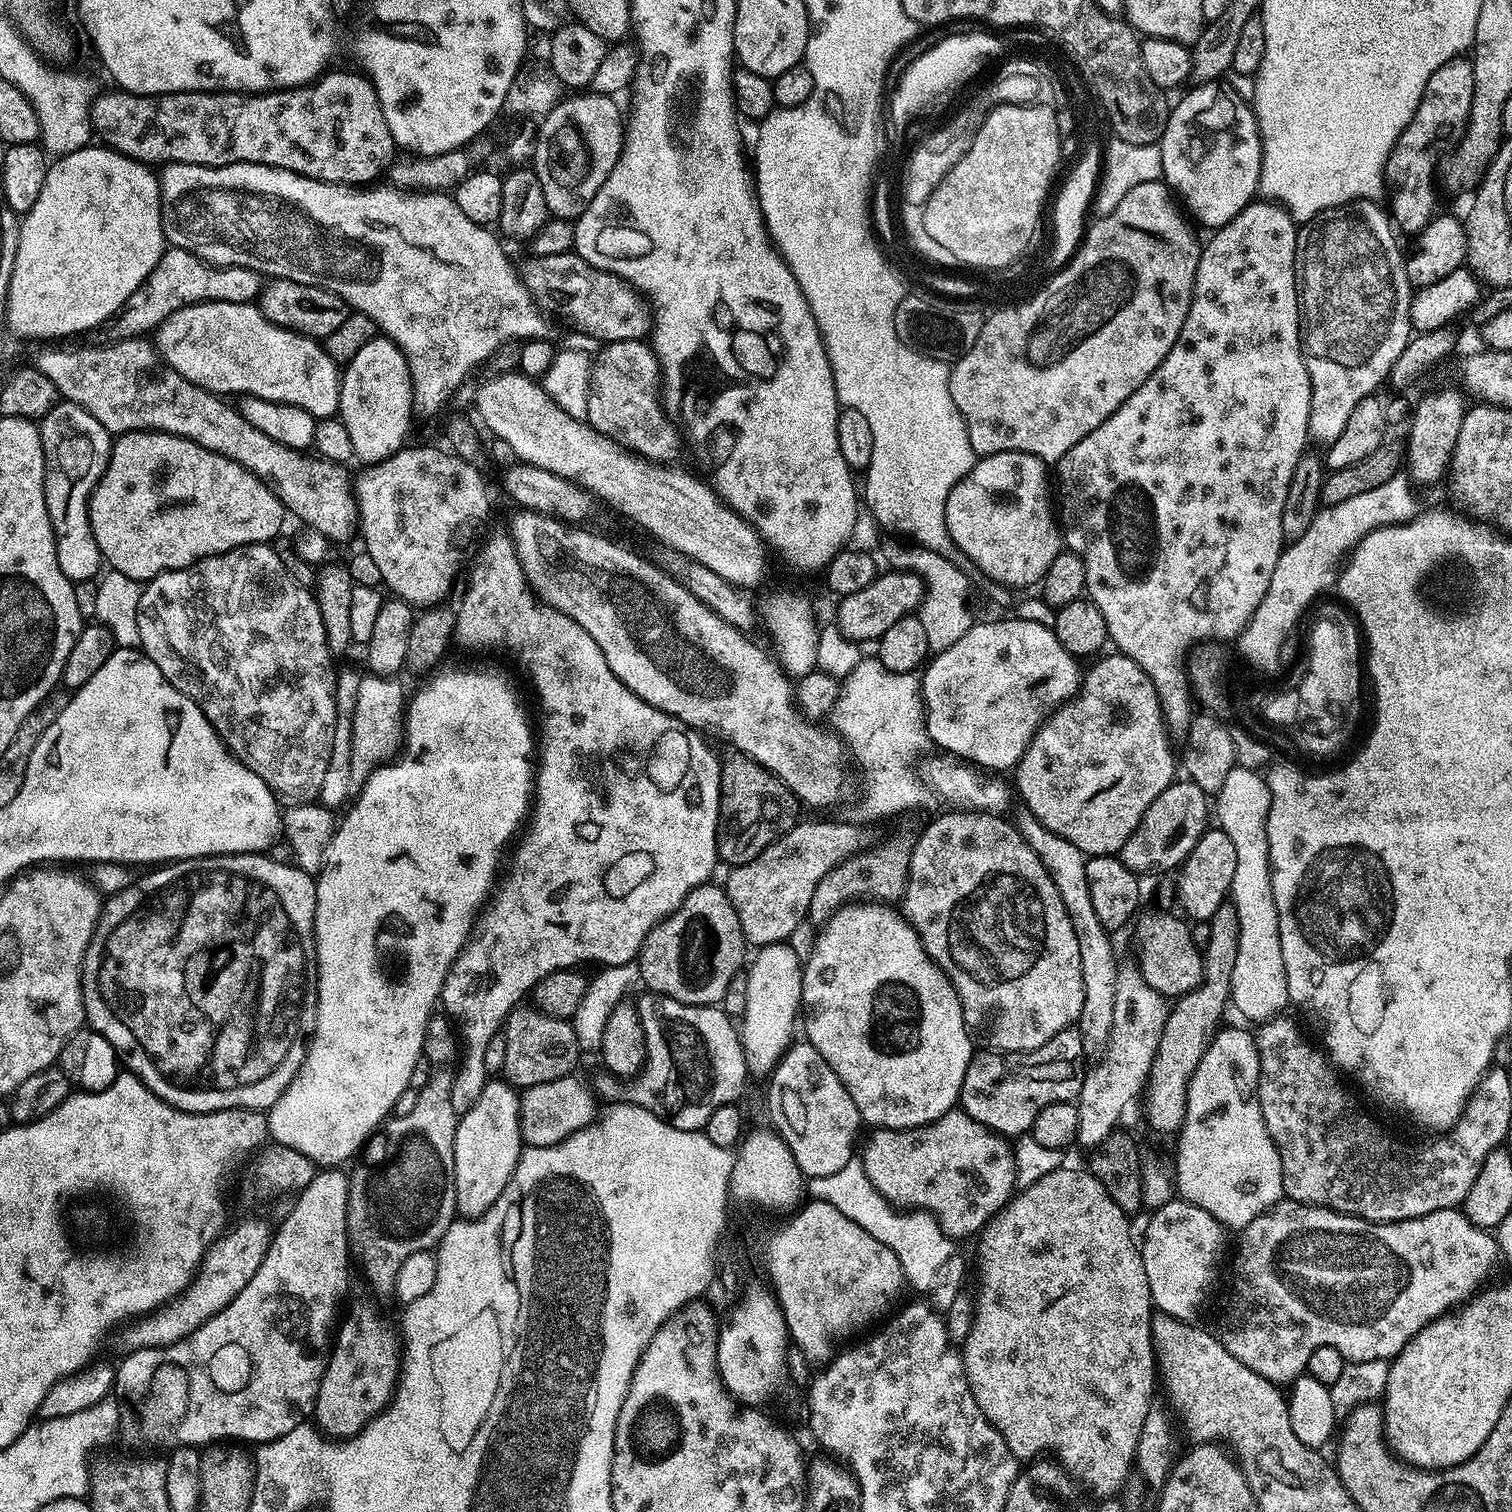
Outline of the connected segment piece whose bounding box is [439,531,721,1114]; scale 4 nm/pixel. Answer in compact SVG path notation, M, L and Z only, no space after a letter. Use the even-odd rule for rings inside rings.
M507 531L492 532L484 540L480 554L472 564L472 577L468 580L468 589L464 592L464 601L458 604L456 618L456 636L466 644L505 644L508 648L517 648L522 659L528 663L528 670L532 674L532 682L540 694L540 704L548 717L544 725L538 728L538 769L534 786L534 809L530 818L530 825L526 833L528 837L512 864L512 874L505 886L494 910L487 916L483 915L478 927L472 934L470 941L460 953L459 959L452 964L446 982L440 991L439 1003L443 1011L454 1021L458 1029L459 1039L462 1041L462 1056L464 1065L455 1069L450 1090L450 1106L454 1106L457 1114L463 1114L478 1102L478 1094L482 1094L485 1084L490 1079L489 1072L483 1068L483 1058L486 1046L490 1040L502 1032L504 1021L508 1019L513 1008L521 1003L524 995L531 993L540 980L555 971L575 969L580 964L631 964L640 955L640 947L644 945L646 934L655 924L659 924L683 902L690 890L707 884L713 879L712 871L718 865L716 855L716 831L720 821L720 766L714 753L708 749L709 741L701 733L687 728L678 718L642 702L618 678L614 678L614 670L606 666L606 658L602 650L598 650L598 642L582 630L569 616L562 615L557 608L539 606L536 608L537 597L524 577L522 562L516 553L516 547L511 535Z

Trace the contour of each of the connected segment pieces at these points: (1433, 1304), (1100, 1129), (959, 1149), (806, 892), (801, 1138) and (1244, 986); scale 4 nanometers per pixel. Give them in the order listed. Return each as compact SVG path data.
M1285 1198L1258 1218L1254 1218L1254 1222L1243 1228L1239 1236L1240 1245L1237 1246L1236 1257L1232 1260L1232 1305L1228 1308L1228 1329L1222 1333L1222 1339L1226 1350L1230 1350L1230 1354L1234 1354L1238 1362L1242 1362L1242 1366L1250 1366L1254 1374L1277 1386L1287 1385L1301 1375L1308 1367L1310 1354L1314 1354L1318 1346L1334 1346L1334 1350L1342 1354L1345 1362L1391 1361L1424 1327L1439 1320L1441 1316L1449 1315L1476 1296L1482 1288L1480 1283L1491 1274L1496 1256L1498 1260L1495 1235L1474 1226L1474 1222L1470 1222L1463 1211L1454 1208L1434 1210L1418 1218L1397 1220L1394 1224L1374 1224L1370 1220L1363 1220L1361 1216L1347 1216L1344 1212L1335 1212L1333 1208L1322 1208L1318 1204L1303 1204Z
M1121 967L1116 978L1114 1026L1106 1049L1108 1061L1085 1075L1080 1095L1074 1101L1078 1110L1075 1143L1085 1150L1097 1148L1119 1125L1116 1123L1127 1110L1128 1103L1143 1093L1168 1017L1169 1001L1148 986L1133 967L1130 968Z
M963 1110L947 1112L942 1118L917 1128L878 1128L871 1134L873 1136L862 1144L862 1163L872 1185L894 1206L909 1206L932 1213L950 1238L975 1237L1014 1194L1016 1161L1009 1141L974 1122Z
M808 820L797 822L794 827L777 838L758 858L745 864L737 864L731 869L726 883L726 891L734 906L734 914L738 914L738 922L742 922L742 934L749 945L783 944L796 932L796 927L805 923L810 910L810 898L814 898L814 890L831 871L844 861L859 856L869 847L868 840L859 823L839 824L836 820Z
M793 1042L788 1045L783 1056L772 1069L768 1080L768 1116L772 1119L771 1127L786 1142L786 1146L790 1150L790 1154L794 1154L794 1162L798 1162L800 1171L805 1177L815 1178L818 1176L829 1176L830 1174L838 1174L838 1170L842 1170L842 1166L846 1166L846 1162L850 1162L854 1158L855 1150L858 1148L858 1140L856 1144L856 1135L862 1129L862 1121L858 1114L858 1106L854 1106L854 1098L850 1098L850 1094L846 1094L846 1086L842 1086L842 1082L838 1082L838 1074L834 1074L834 1070L830 1070L830 1066L826 1066L826 1058L822 1058L822 1054L818 1054L818 1050L814 1050L814 1046L807 1042Z
M1235 766L1226 775L1225 782L1214 794L1214 820L1221 830L1234 842L1238 862L1234 869L1234 882L1230 893L1230 903L1238 918L1237 957L1234 958L1232 975L1231 1007L1237 1008L1248 1020L1267 1022L1279 1017L1285 1007L1289 1007L1288 987L1286 986L1286 966L1282 962L1282 942L1278 934L1278 908L1274 906L1272 893L1272 867L1266 825L1270 812L1272 795L1268 790L1267 779L1257 769Z

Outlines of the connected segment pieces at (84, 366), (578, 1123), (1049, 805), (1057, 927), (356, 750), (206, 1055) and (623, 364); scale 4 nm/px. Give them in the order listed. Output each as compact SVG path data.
M116 338L111 342L84 344L81 348L44 346L34 366L54 382L67 403L82 406L82 410L102 422L107 432L165 432L181 436L250 470L279 496L291 515L293 512L314 531L332 540L344 540L357 531L356 495L347 467L308 457L303 451L282 446L262 434L262 430L252 428L239 407L231 408L227 399L191 384L167 364L158 363L151 339Z
M575 1075L564 1076L551 1082L538 1083L521 1093L520 1136L527 1147L549 1148L595 1123L598 1116L597 1095L577 1078Z
M1101 655L1097 664L1083 673L1079 694L1045 721L1014 769L1014 788L1020 791L1028 807L1025 809L1046 830L1054 830L1066 842L1074 842L1087 857L1116 856L1142 822L1150 802L1174 783L1178 772L1178 760L1175 755L1172 757L1169 729L1154 682L1129 656L1108 655Z
M944 810L937 820L932 820L924 828L924 833L916 840L916 845L911 845L910 855L908 857L908 881L904 887L904 894L902 897L902 915L907 921L909 927L916 932L918 938L922 942L922 946L926 950L928 958L937 964L944 975L947 976L949 982L954 986L954 990L958 994L960 999L960 1005L962 1006L962 1014L964 1015L964 1021L968 1027L969 1033L977 1045L981 1049L990 1052L1033 1052L1038 1050L1042 1046L1046 1046L1046 1042L1050 1042L1050 1038L1054 1038L1056 1034L1073 1027L1079 1021L1082 1014L1082 998L1084 997L1084 991L1082 990L1082 958L1078 958L1078 938L1074 934L1074 926L1070 922L1070 914L1066 914L1066 906L1062 906L1062 894L1058 894L1058 886L1054 886L1054 882L1050 878L1050 874L1046 870L1046 866L1042 866L1042 862L1038 858L1038 854L1034 854L1034 850L1030 850L1030 846L1024 841L1023 834L1020 833L1019 827L1015 823L1012 824L1003 815L991 815L986 811L981 813L974 813L972 811L955 811Z
M367 673L361 675L358 684L358 693L355 698L354 714L351 715L350 770L352 777L355 781L363 782L367 780L369 774L372 773L373 770L380 767L382 764L387 763L397 753L397 750L399 749L402 740L402 721L403 721L404 705L406 702L406 694L404 696L402 692L402 686L398 681L399 679L397 677L377 676L375 673Z
M235 852L233 856L199 856L153 867L144 877L133 879L126 890L116 892L103 901L96 933L84 955L82 994L87 1027L102 1034L106 1042L131 1075L136 1076L158 1098L184 1112L221 1112L227 1108L267 1110L282 1098L286 1086L298 1074L308 1042L316 1030L316 881L295 863L271 860L271 855Z
M613 340L605 343L600 353L595 353L590 376L590 394L588 395L587 423L594 430L606 434L614 442L618 442L628 451L655 462L668 466L680 456L680 432L677 421L668 417L664 404L660 401L662 392L662 371L660 357L652 351L644 340Z

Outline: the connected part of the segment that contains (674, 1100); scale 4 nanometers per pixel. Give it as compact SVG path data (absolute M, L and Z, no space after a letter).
M644 994L641 1000L635 1001L636 1010L640 1014L640 1025L644 1031L646 1038L646 1050L648 1058L644 1061L644 1070L639 1076L635 1077L634 1082L612 1082L616 1084L604 1084L598 1088L599 1095L605 1096L608 1102L623 1102L626 1104L637 1104L639 1108L650 1110L658 1118L662 1118L670 1126L674 1126L678 1130L690 1130L691 1132L700 1132L706 1126L706 1122L710 1118L710 1114L714 1114L714 1110L718 1110L718 1106L726 1106L727 1104L737 1103L744 1092L744 1083L750 1079L748 1063L744 1057L744 1042L741 1033L734 1025L733 1017L726 1015L723 1007L720 1006L701 1006L699 1004L683 1004L677 1000L672 1000L669 996L657 996L655 994Z

